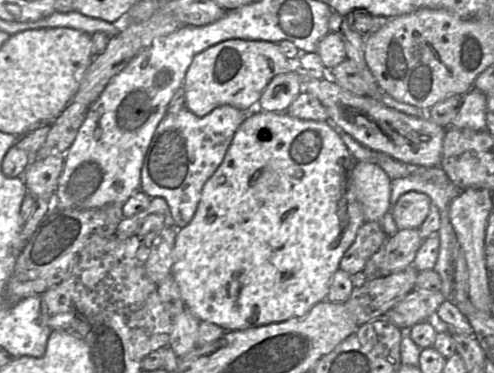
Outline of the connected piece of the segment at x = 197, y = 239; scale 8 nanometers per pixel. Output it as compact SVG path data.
M261 111L248 115L234 134L222 163L204 184L192 220L176 233L171 274L186 308L199 321L216 324L224 331L241 331L302 317L314 305L327 300L331 280L339 270L343 255L355 241L359 228L366 223L362 207L349 189L349 176L355 163L339 130L331 122L300 120L290 116L287 111Z

